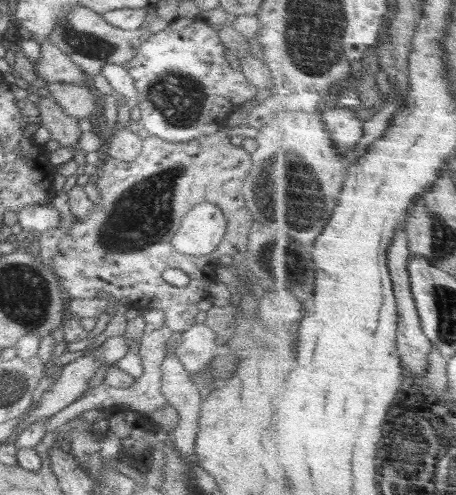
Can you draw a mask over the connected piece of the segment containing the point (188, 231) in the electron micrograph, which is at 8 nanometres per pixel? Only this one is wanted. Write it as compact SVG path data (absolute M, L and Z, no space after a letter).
M199 203L181 221L173 245L184 254L204 260L222 247L227 221L215 203Z

